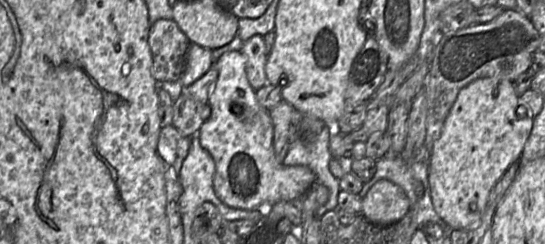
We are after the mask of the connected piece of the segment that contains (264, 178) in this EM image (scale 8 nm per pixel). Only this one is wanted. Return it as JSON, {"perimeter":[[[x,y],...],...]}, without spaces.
{"perimeter":[[[241,51],[227,52],[215,65],[219,74],[208,102],[211,114],[197,134],[201,146],[215,162],[213,186],[217,197],[229,207],[239,209],[301,199],[315,182],[315,174],[304,165],[286,166],[277,162],[270,111],[259,103],[256,90],[249,83],[246,56]]]}

